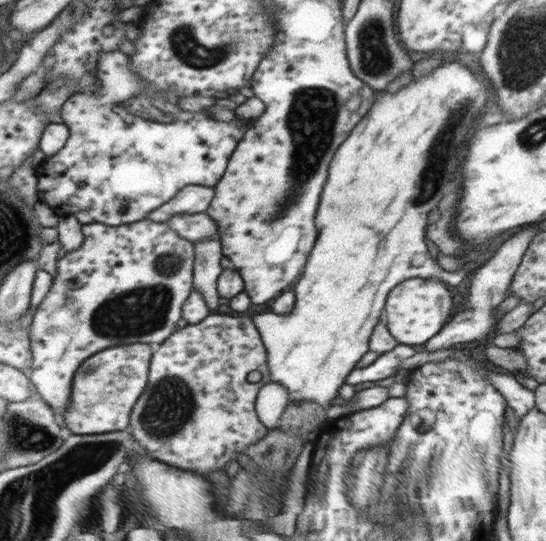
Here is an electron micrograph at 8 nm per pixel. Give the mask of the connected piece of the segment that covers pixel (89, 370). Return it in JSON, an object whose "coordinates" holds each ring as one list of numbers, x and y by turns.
{"coordinates":[[143,343,99,351,98,357,86,361,86,365,82,365,82,373,78,373,78,385,74,385,74,393,70,393,70,397,74,395,74,413,70,413,70,417,55,415,57,423,64,427,66,434,122,432,128,427,128,417,136,399,148,383,148,365,152,356,150,344]]}

